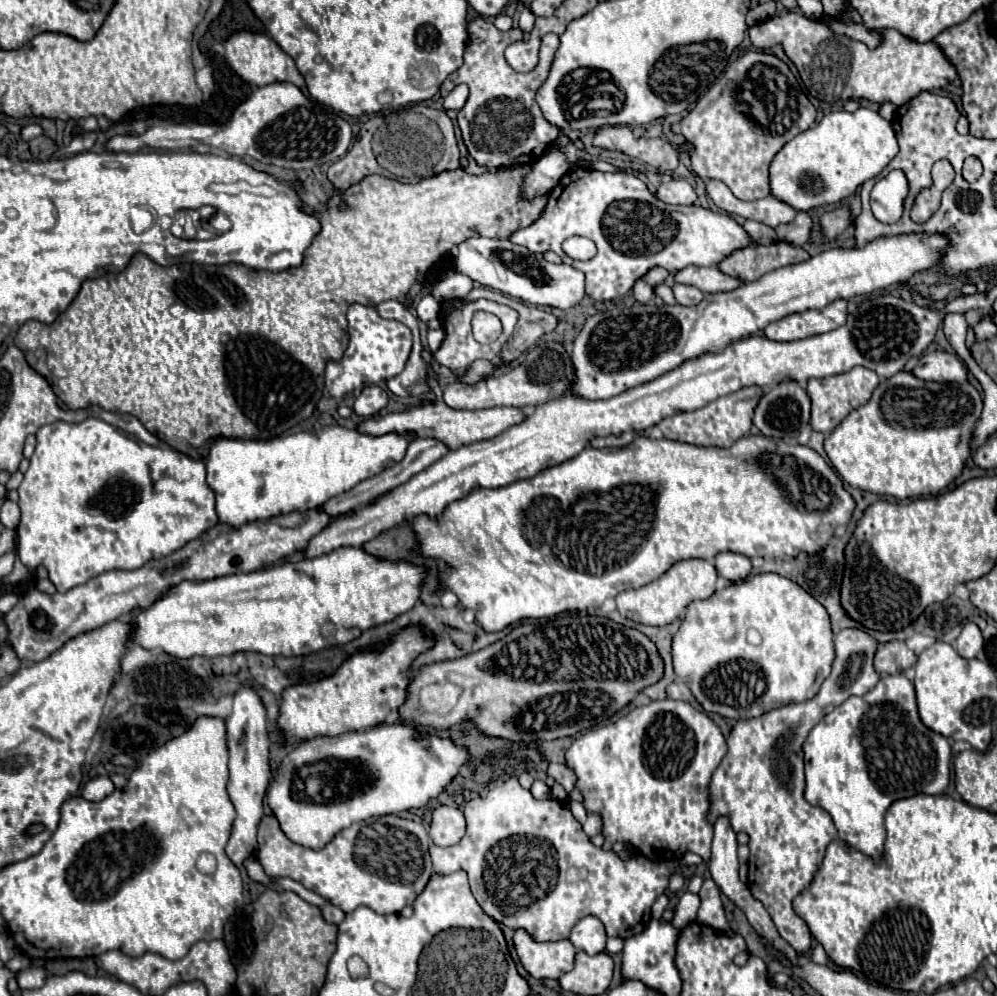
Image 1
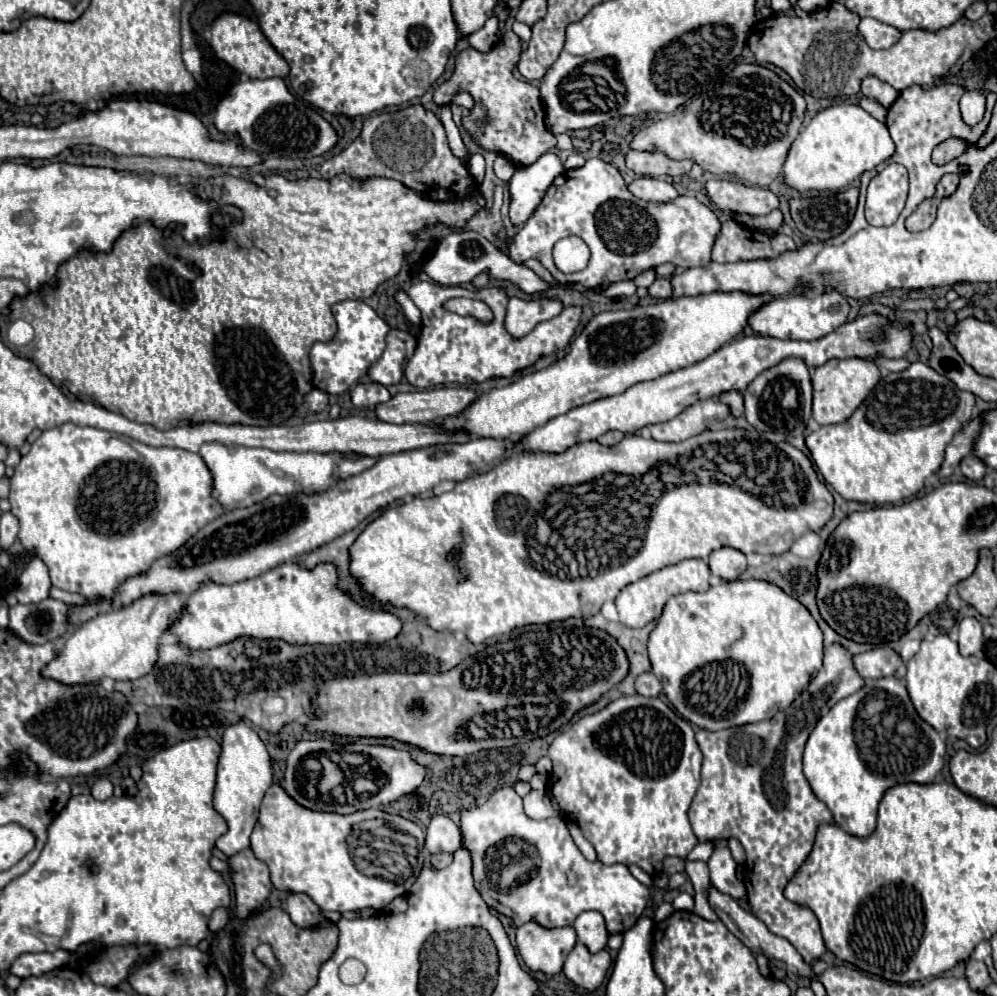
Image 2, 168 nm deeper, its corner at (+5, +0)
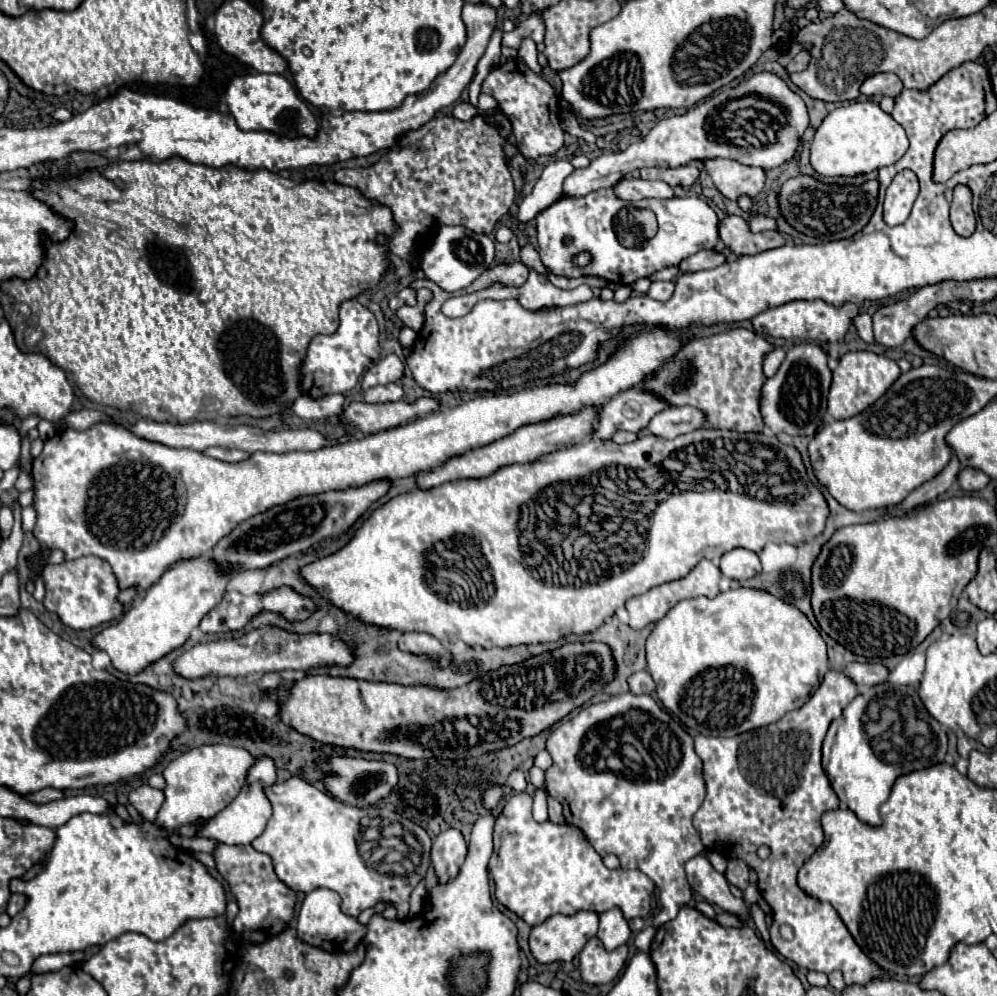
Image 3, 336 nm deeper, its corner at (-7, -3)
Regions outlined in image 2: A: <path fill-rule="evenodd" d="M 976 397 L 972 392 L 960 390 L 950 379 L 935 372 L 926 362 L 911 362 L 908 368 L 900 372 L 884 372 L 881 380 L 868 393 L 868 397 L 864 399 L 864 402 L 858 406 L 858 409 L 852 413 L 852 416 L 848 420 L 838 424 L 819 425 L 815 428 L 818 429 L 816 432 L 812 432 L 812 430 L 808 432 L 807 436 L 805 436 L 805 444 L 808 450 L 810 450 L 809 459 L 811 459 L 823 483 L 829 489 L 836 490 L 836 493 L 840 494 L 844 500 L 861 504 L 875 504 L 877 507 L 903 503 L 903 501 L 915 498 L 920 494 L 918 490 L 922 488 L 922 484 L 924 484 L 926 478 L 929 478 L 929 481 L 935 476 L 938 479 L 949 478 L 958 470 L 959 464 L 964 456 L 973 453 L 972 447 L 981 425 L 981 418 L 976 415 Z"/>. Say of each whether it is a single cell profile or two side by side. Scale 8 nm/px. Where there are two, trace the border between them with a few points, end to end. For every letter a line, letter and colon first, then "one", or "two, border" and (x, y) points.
A: two, border (976, 415), (946, 444), (943, 459), (936, 475)

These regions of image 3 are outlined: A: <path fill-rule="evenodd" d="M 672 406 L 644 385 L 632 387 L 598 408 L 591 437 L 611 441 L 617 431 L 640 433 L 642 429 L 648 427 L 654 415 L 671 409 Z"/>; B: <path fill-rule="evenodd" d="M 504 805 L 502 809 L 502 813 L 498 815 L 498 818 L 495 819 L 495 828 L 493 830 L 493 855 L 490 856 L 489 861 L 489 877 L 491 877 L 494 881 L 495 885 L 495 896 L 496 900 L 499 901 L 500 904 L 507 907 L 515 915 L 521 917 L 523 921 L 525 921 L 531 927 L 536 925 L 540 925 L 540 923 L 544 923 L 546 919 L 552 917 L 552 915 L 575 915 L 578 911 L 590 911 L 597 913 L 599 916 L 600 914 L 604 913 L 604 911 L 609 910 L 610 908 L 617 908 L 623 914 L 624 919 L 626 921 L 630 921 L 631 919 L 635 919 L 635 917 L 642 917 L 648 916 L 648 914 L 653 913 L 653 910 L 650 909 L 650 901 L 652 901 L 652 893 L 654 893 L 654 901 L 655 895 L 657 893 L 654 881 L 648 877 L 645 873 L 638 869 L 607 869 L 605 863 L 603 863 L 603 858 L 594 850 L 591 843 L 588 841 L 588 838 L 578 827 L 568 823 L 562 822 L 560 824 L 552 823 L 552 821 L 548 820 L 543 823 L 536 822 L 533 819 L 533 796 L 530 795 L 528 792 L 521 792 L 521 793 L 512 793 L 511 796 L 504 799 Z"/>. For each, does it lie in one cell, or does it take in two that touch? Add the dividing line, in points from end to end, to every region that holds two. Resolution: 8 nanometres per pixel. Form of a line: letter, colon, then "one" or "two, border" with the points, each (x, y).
A: one
B: one

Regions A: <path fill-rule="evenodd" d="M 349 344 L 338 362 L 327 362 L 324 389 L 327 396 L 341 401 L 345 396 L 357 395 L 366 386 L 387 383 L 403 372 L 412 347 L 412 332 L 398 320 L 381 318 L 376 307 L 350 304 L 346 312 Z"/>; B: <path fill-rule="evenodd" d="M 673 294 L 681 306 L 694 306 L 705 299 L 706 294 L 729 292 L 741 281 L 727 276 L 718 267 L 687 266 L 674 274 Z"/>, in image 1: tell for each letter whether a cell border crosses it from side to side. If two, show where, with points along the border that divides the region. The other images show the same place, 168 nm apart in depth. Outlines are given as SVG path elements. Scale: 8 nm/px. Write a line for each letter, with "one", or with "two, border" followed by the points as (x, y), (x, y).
A: one
B: two, border (675, 283), (693, 285), (705, 294)

